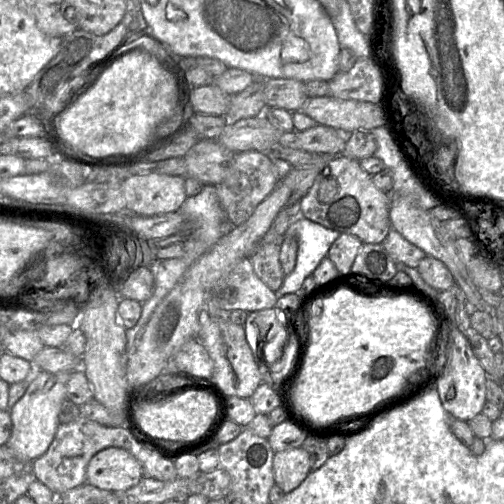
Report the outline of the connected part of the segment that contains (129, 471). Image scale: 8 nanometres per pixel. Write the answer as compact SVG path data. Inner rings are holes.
M117 447L97 452L86 468L87 483L112 492L124 492L143 477L139 461L127 450Z

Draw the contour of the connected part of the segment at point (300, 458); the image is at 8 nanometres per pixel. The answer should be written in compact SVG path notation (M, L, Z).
M301 447L274 453L274 481L284 493L298 487L310 471L310 455Z

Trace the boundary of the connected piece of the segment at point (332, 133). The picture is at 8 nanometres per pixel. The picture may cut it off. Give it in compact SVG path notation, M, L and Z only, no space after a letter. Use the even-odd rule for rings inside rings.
M317 124L297 133L298 149L319 154L341 155L346 147L346 135L335 128Z

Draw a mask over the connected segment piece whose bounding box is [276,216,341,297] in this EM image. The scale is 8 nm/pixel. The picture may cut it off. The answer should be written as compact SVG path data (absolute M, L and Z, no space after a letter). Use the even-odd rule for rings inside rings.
M299 216L290 225L286 235L296 237L298 241L297 258L294 270L285 277L276 292L278 297L299 291L304 280L327 257L329 249L341 233Z

